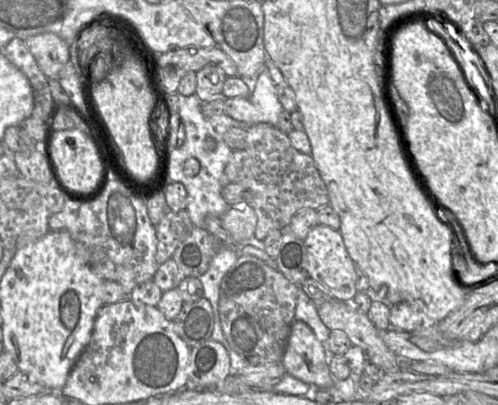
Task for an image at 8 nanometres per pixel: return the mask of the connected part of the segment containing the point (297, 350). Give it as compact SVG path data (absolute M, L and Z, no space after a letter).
M294 320L281 363L286 374L313 388L330 388L335 379L329 370L329 354L312 329L301 320Z

